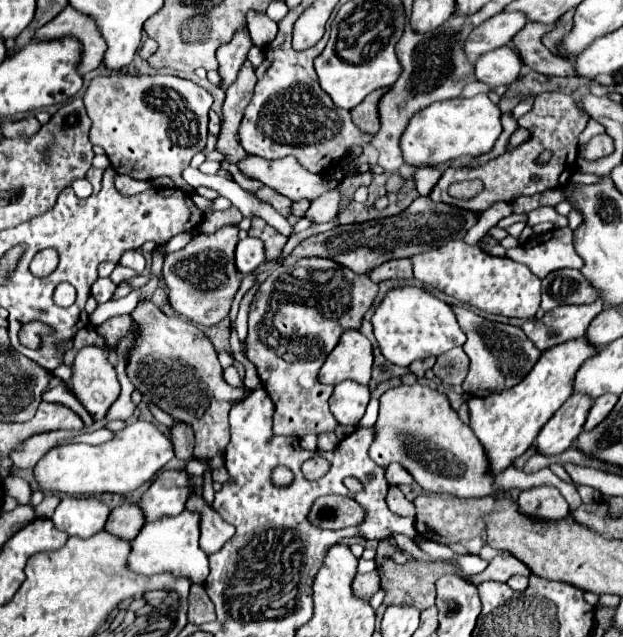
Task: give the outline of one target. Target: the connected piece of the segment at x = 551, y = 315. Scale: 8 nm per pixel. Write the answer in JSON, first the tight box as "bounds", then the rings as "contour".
{"bounds":[523,299,605,351],"contour":[[[601,299],[591,305],[561,305],[547,311],[541,319],[527,321],[523,331],[539,351],[545,351],[573,337],[583,337],[589,323],[603,311],[603,307],[605,303]]]}

